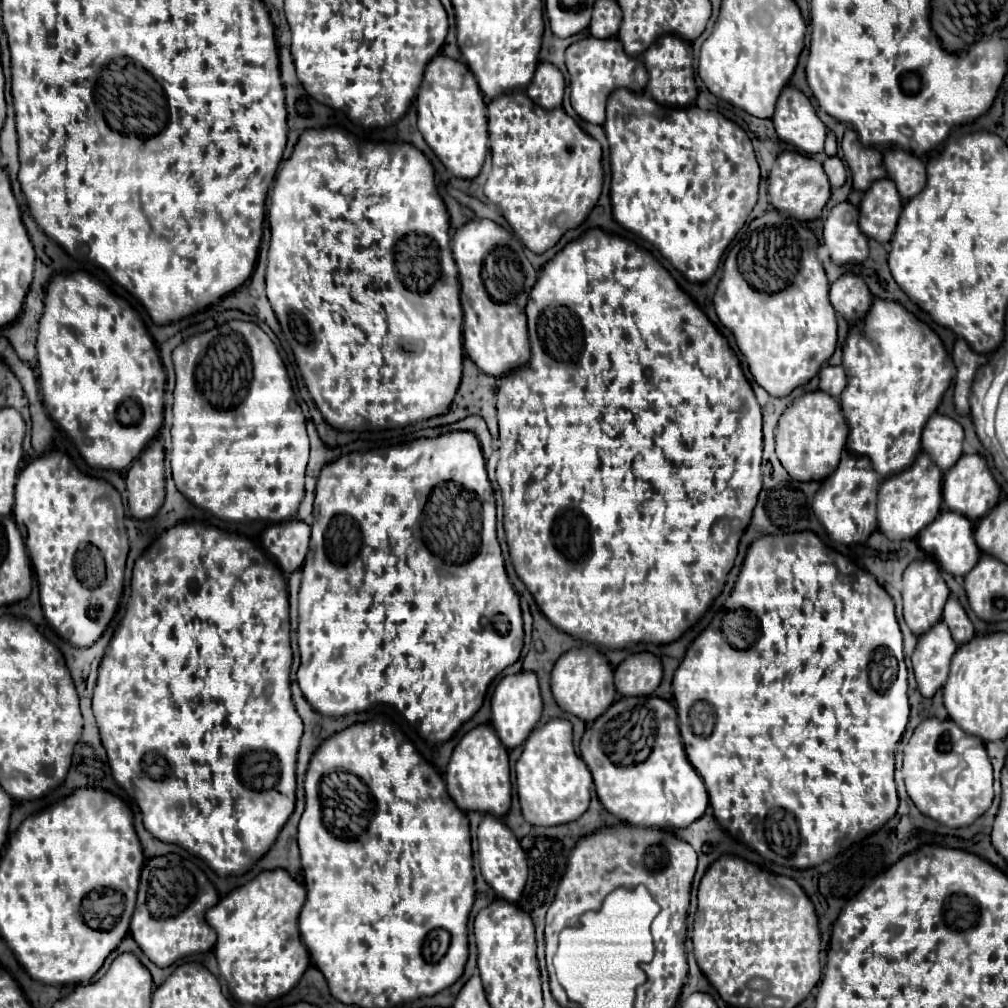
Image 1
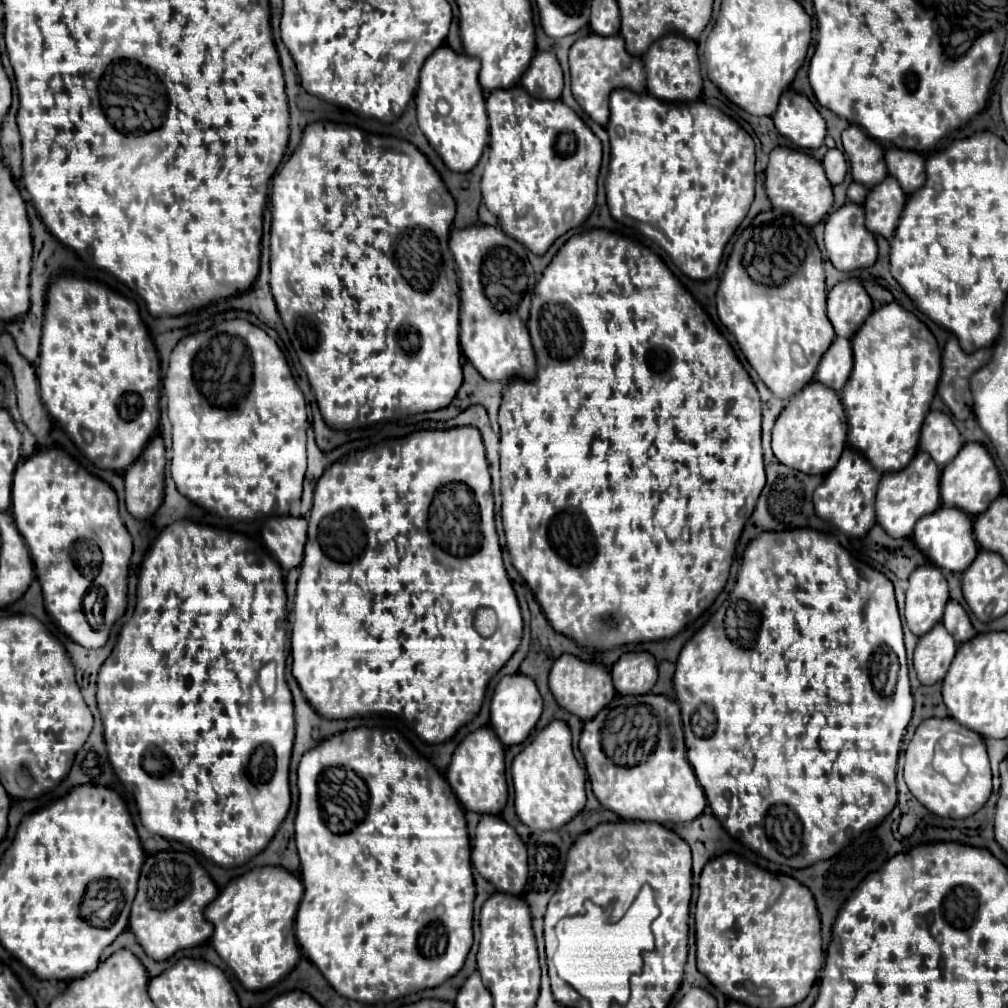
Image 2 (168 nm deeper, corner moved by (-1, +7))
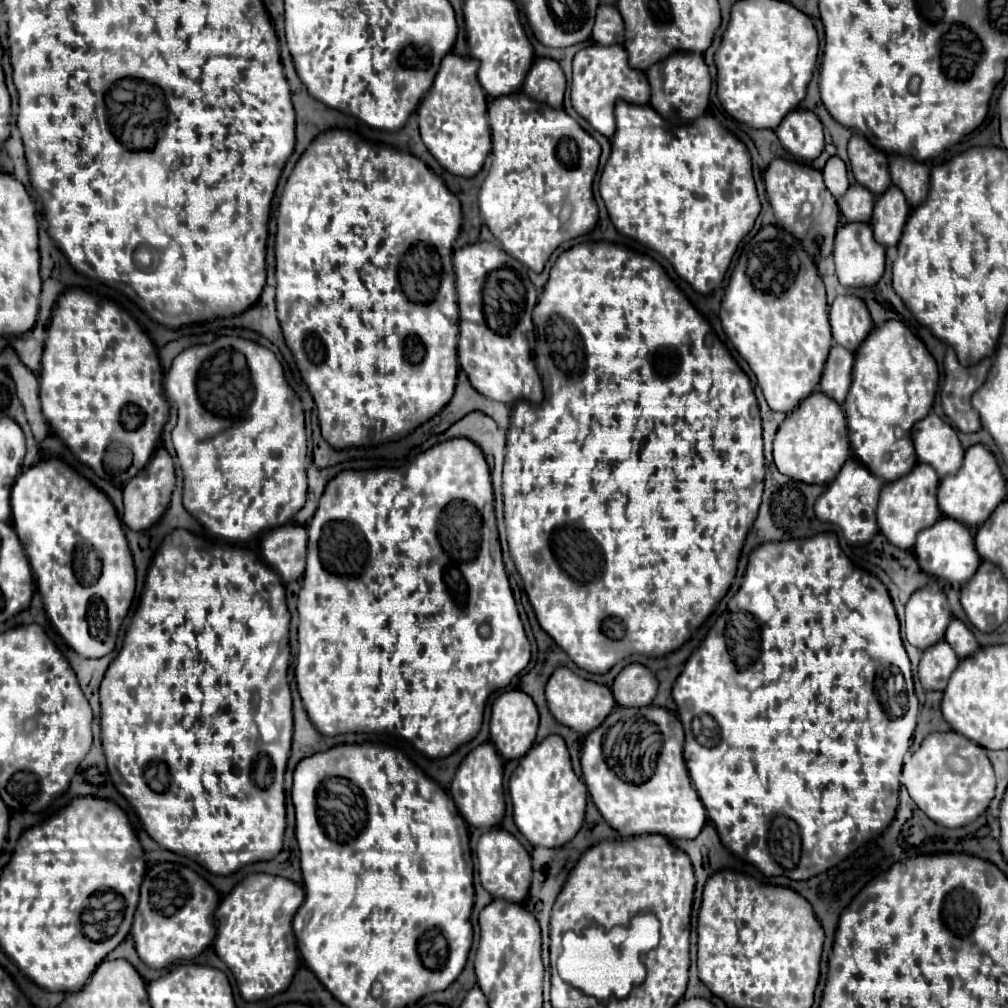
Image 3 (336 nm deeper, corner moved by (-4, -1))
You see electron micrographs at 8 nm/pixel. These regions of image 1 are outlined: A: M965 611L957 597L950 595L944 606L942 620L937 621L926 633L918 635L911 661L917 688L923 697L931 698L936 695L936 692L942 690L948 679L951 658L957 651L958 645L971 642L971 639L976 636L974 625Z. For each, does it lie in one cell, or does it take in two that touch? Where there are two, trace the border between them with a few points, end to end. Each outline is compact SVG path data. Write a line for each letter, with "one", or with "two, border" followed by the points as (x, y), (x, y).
A: two, border (942, 619), (951, 637), (958, 644)

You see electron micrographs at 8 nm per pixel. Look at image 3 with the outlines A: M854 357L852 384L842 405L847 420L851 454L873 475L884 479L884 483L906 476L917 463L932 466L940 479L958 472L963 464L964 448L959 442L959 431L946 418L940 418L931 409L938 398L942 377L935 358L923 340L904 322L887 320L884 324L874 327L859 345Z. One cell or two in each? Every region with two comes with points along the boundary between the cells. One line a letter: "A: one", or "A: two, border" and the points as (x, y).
A: two, border (931, 411), (911, 430), (911, 439), (918, 462)

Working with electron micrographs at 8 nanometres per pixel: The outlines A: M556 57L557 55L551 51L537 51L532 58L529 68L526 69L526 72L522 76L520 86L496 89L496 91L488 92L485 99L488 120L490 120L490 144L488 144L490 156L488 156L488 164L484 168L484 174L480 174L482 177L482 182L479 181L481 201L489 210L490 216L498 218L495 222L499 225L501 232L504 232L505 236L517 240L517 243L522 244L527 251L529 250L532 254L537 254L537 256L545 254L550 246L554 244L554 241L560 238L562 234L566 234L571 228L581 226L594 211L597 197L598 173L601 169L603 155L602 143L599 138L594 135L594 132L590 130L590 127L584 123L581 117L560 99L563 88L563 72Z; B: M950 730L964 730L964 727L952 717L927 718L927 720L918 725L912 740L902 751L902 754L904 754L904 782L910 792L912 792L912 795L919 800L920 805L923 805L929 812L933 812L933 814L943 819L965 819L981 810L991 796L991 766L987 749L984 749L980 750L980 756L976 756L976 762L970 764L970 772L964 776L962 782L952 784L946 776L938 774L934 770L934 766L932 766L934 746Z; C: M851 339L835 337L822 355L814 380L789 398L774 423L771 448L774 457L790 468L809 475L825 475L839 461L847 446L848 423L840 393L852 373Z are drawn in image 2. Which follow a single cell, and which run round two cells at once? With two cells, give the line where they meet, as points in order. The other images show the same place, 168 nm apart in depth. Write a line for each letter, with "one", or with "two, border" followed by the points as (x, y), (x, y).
A: two, border (520, 86), (537, 98), (559, 99)
B: one
C: two, border (814, 380), (827, 385), (839, 394)

